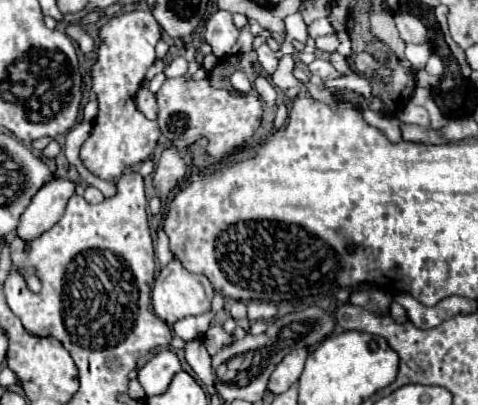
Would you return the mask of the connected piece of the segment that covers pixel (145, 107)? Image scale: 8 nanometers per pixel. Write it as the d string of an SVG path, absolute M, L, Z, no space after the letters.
M148 83L140 87L136 95L136 107L146 119L156 119L156 97L148 91Z

